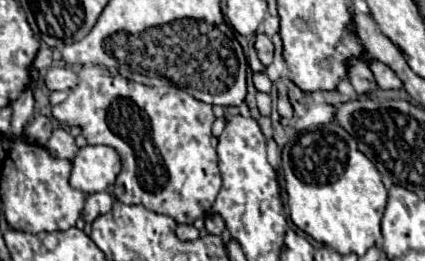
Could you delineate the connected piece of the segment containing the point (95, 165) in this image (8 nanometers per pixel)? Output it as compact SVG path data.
M85 146L79 148L73 158L71 170L71 186L85 192L101 192L107 190L109 184L115 182L115 176L121 170L121 158L111 146Z

